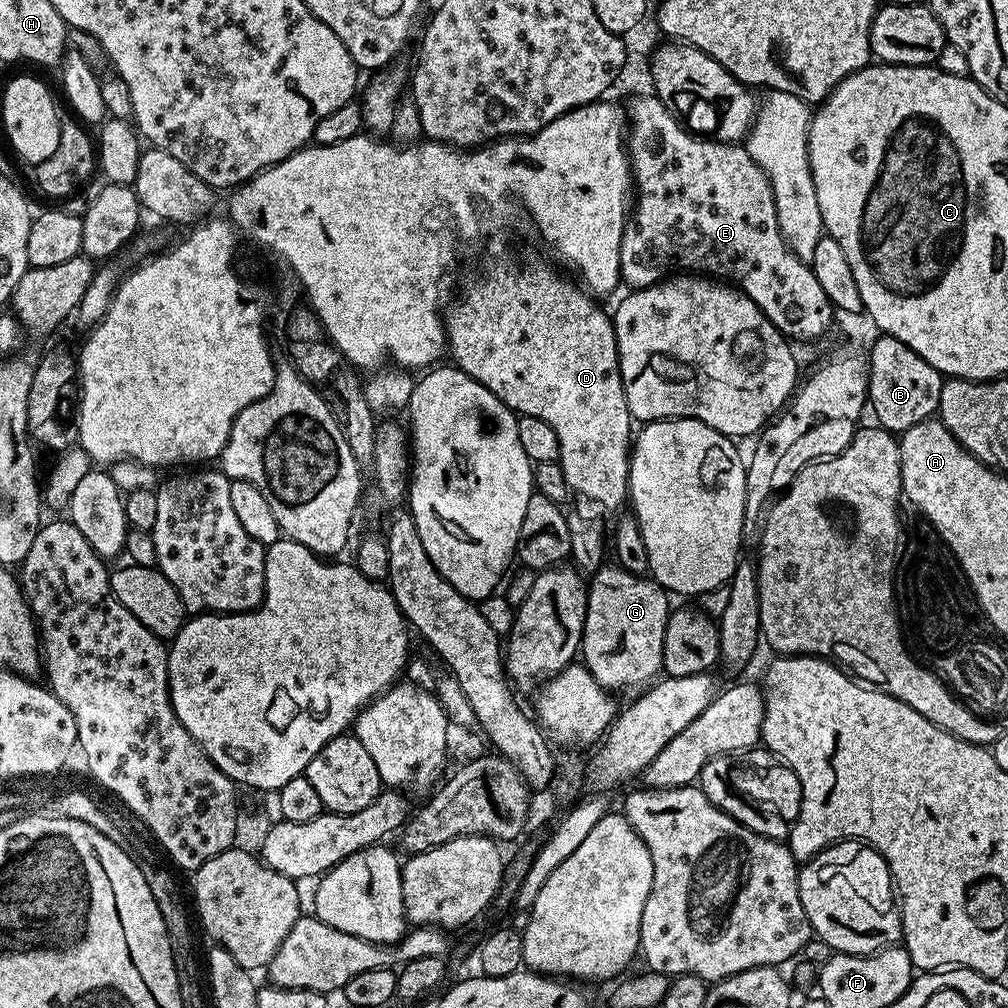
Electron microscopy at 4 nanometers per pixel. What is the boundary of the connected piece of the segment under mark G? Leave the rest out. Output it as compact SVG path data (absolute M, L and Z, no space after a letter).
M612 562L590 576L587 590L588 609L579 650L584 667L609 690L648 688L664 667L662 642L670 615L669 593L647 575L630 573Z

